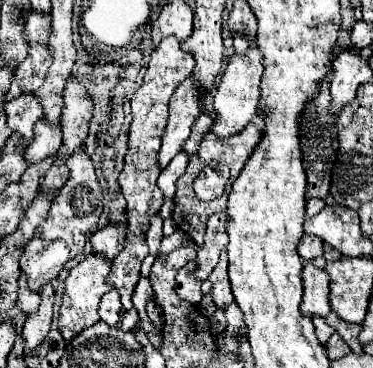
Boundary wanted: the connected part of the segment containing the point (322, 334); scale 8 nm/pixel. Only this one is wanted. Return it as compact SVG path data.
M314 315L312 317L312 321L314 321L314 327L316 327L316 335L318 335L318 341L320 343L326 343L328 339L330 339L330 335L334 333L334 329L324 321L324 317L318 317L318 315Z

